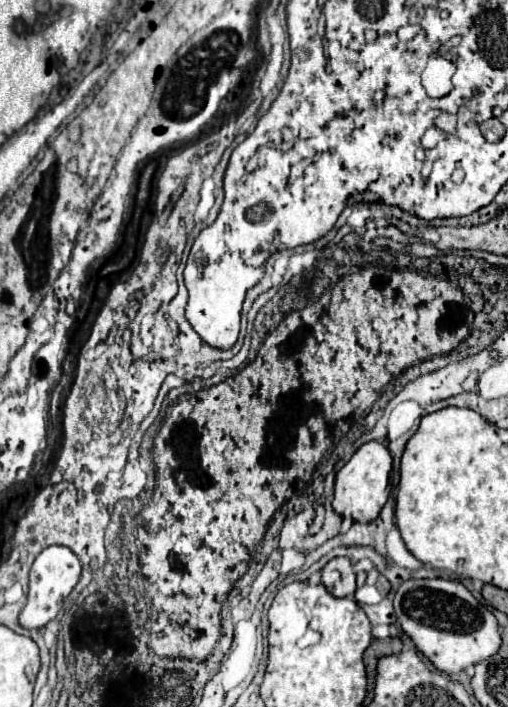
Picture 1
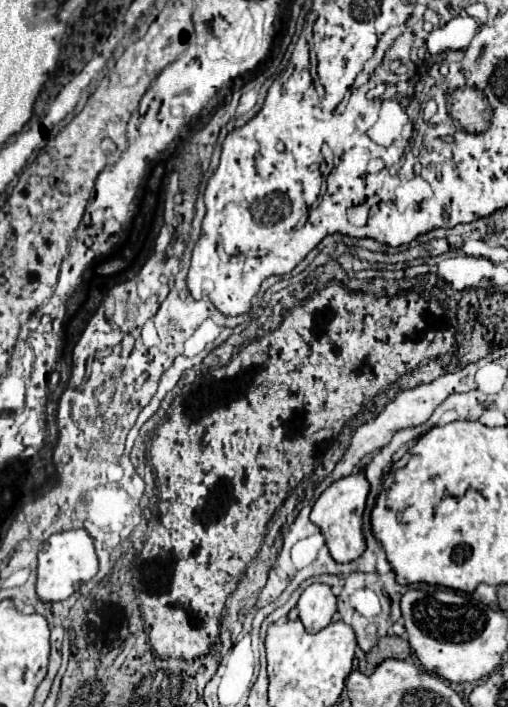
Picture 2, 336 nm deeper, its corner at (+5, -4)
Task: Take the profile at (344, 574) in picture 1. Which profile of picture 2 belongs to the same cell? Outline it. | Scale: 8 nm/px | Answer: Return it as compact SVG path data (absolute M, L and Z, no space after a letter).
M311 584L303 590L297 608L305 628L309 632L319 632L333 620L333 614L337 612L337 596L327 584Z

